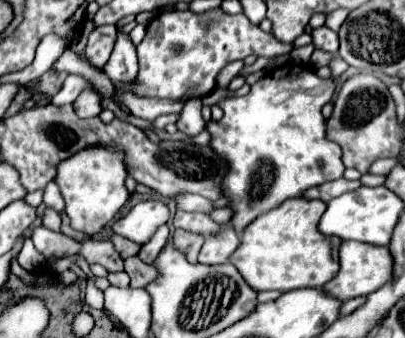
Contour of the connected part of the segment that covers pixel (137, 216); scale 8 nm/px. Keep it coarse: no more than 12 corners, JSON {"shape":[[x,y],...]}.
{"shape":[[161,200],[135,204],[112,230],[137,244],[147,242],[169,208]]}

